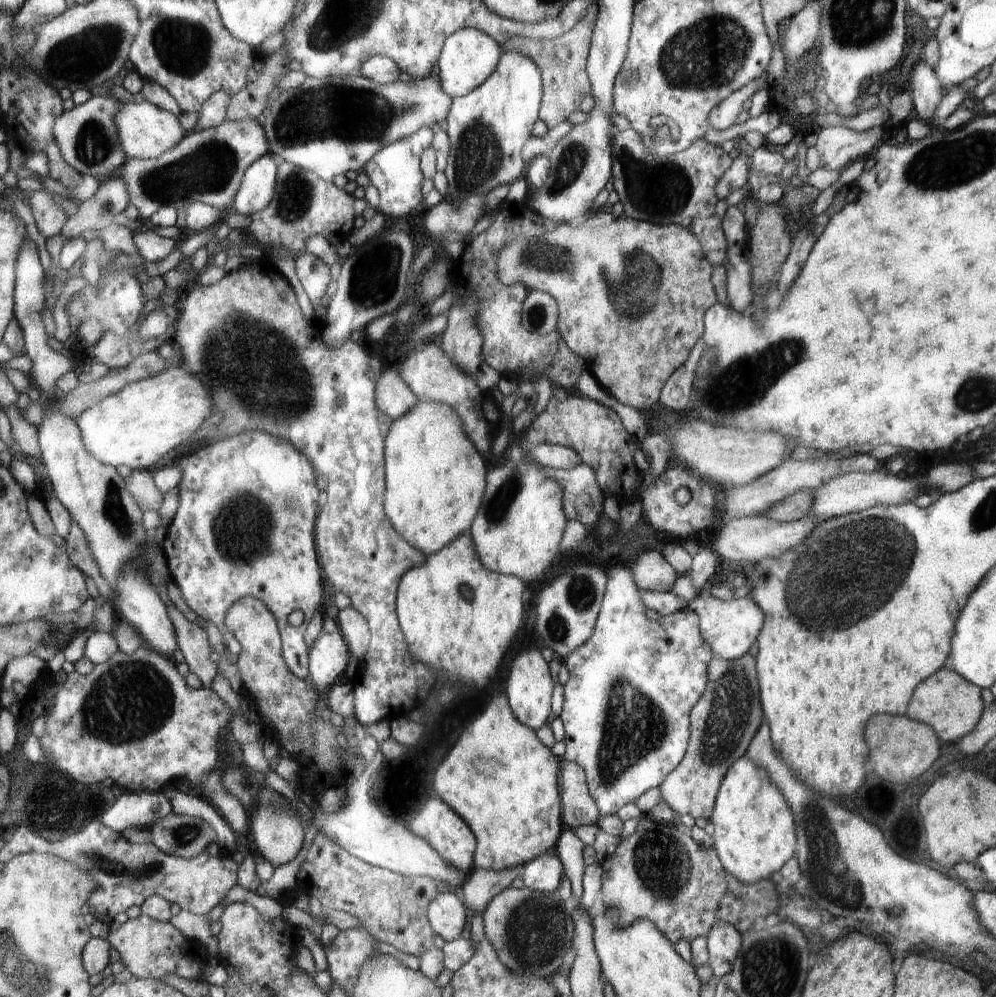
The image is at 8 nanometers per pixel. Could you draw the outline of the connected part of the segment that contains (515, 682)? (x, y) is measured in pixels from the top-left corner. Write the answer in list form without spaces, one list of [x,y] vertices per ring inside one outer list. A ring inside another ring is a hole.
[[[538,648],[522,651],[514,660],[506,684],[506,696],[517,719],[528,725],[535,732],[550,718],[550,698],[552,694],[552,678],[546,660],[542,658]]]

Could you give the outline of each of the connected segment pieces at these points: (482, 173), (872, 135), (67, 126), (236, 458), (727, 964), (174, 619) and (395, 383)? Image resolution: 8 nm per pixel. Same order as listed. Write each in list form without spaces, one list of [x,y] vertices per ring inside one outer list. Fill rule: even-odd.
[[[502,50],[497,70],[480,87],[464,96],[453,98],[451,111],[446,119],[446,134],[451,142],[451,151],[444,170],[448,183],[448,201],[460,205],[470,197],[487,195],[496,186],[510,185],[510,182],[524,174],[522,152],[525,144],[534,135],[543,96],[544,77],[534,60],[516,51],[506,53]]]
[[[822,126],[814,144],[822,156],[820,167],[840,172],[844,164],[868,157],[879,145],[882,131],[883,128],[879,126],[863,133],[846,127]]]
[[[92,96],[72,110],[63,112],[55,124],[55,135],[62,158],[82,176],[94,176],[102,182],[116,174],[127,159],[121,145],[115,115],[119,111],[118,100],[112,97]]]
[[[242,431],[217,438],[177,463],[182,469],[182,478],[177,486],[179,505],[166,531],[168,542],[165,536],[160,548],[163,556],[167,556],[172,581],[182,598],[197,616],[211,620],[218,627],[227,652],[238,655],[241,644],[224,624],[226,613],[245,597],[261,600],[277,619],[286,664],[294,675],[307,680],[308,646],[304,644],[304,630],[322,598],[319,558],[316,558],[314,544],[318,488],[311,460],[282,437],[262,431]],[[288,498],[294,500],[294,508],[286,504]],[[294,610],[304,614],[304,621],[296,627],[288,623],[288,615]]]
[[[715,920],[706,936],[709,966],[713,975],[720,978],[732,970],[741,947],[741,934],[732,923]]]
[[[176,605],[166,606],[170,622],[174,625],[177,647],[184,655],[184,660],[202,681],[203,686],[211,689],[212,681],[217,675],[217,665],[210,660],[212,646],[206,631],[198,624],[188,621]]]
[[[388,365],[381,372],[376,388],[376,405],[383,413],[396,420],[418,404],[418,397],[402,380],[398,370]]]

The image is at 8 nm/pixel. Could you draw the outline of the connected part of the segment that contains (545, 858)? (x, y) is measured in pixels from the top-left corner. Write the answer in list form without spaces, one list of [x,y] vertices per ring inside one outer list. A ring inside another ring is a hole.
[[[544,853],[528,861],[522,872],[524,887],[542,892],[558,892],[562,882],[562,864],[554,854]]]

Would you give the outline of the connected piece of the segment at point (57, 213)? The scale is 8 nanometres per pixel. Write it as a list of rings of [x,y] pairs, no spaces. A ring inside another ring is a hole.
[[[36,191],[31,195],[29,202],[35,212],[40,232],[47,239],[58,236],[69,217],[64,208],[56,202],[56,193]]]

